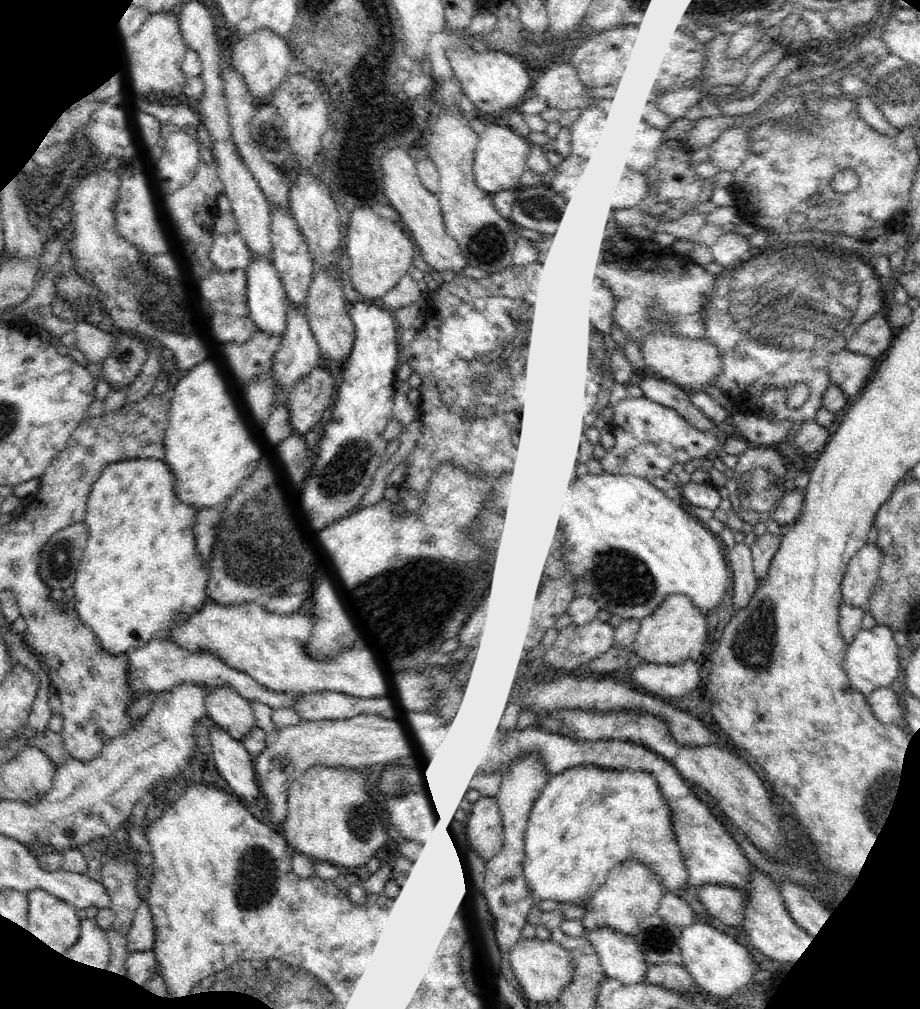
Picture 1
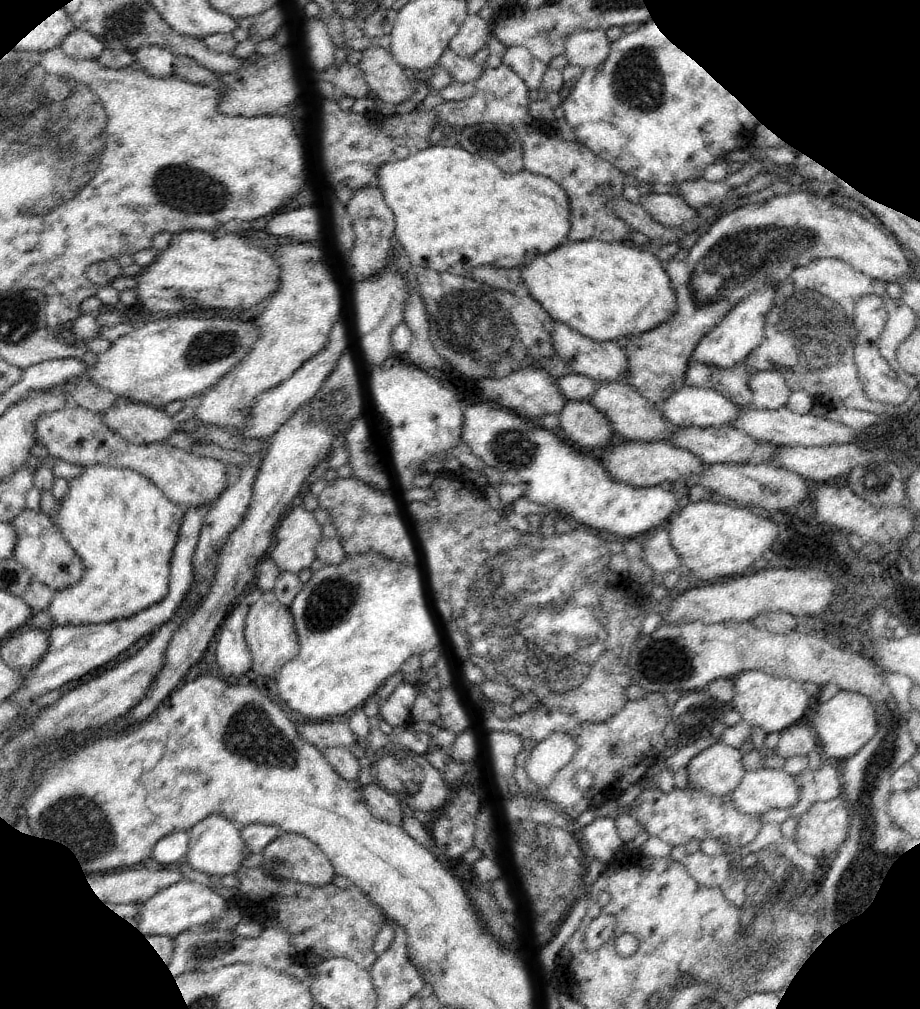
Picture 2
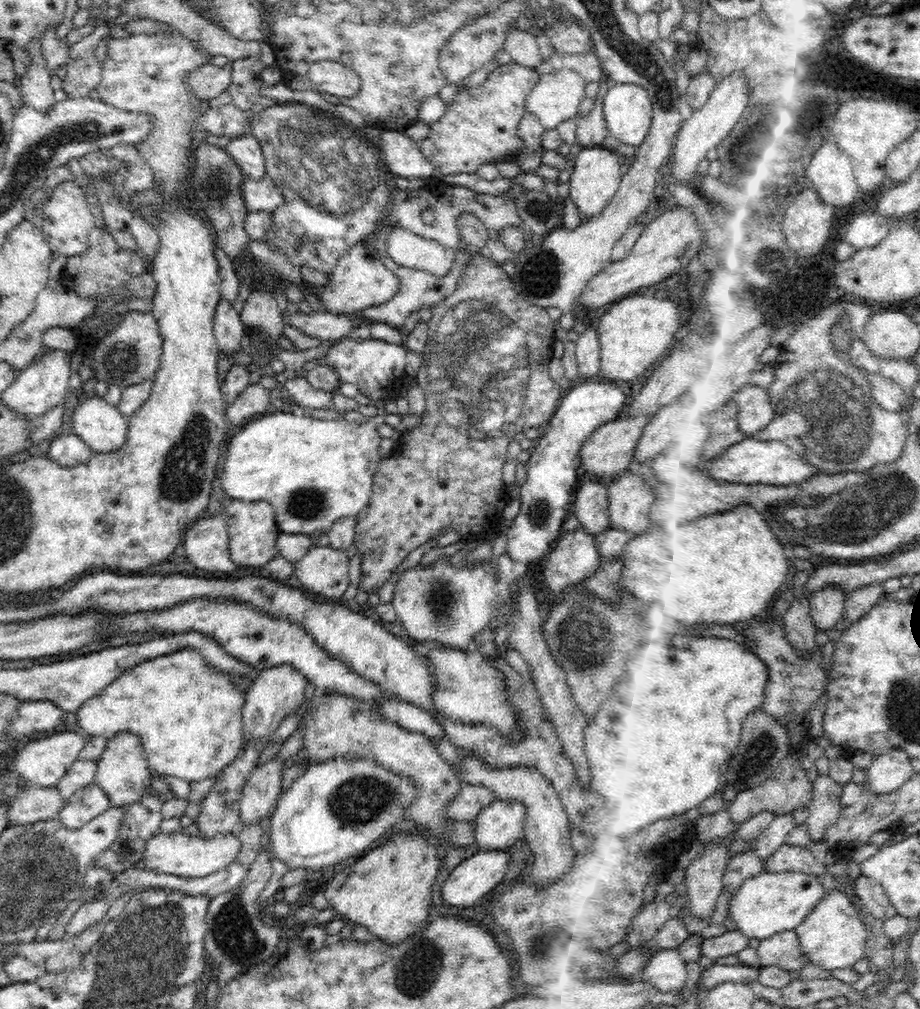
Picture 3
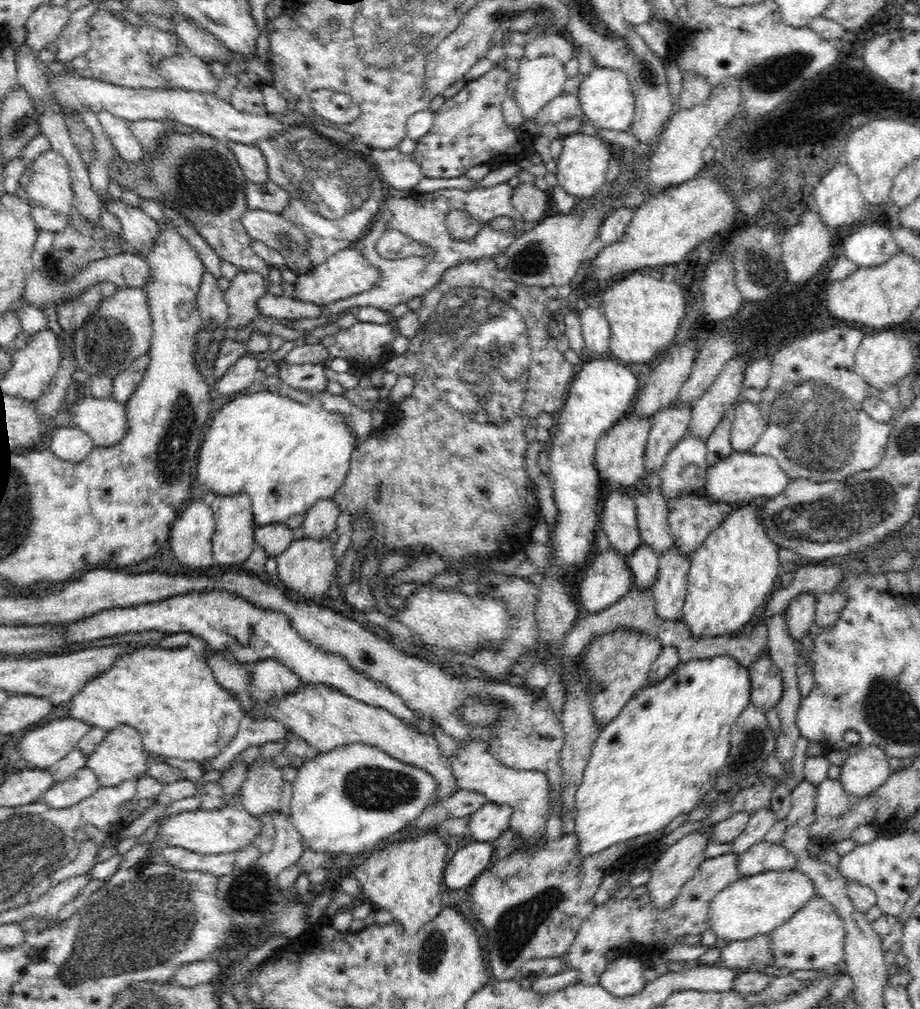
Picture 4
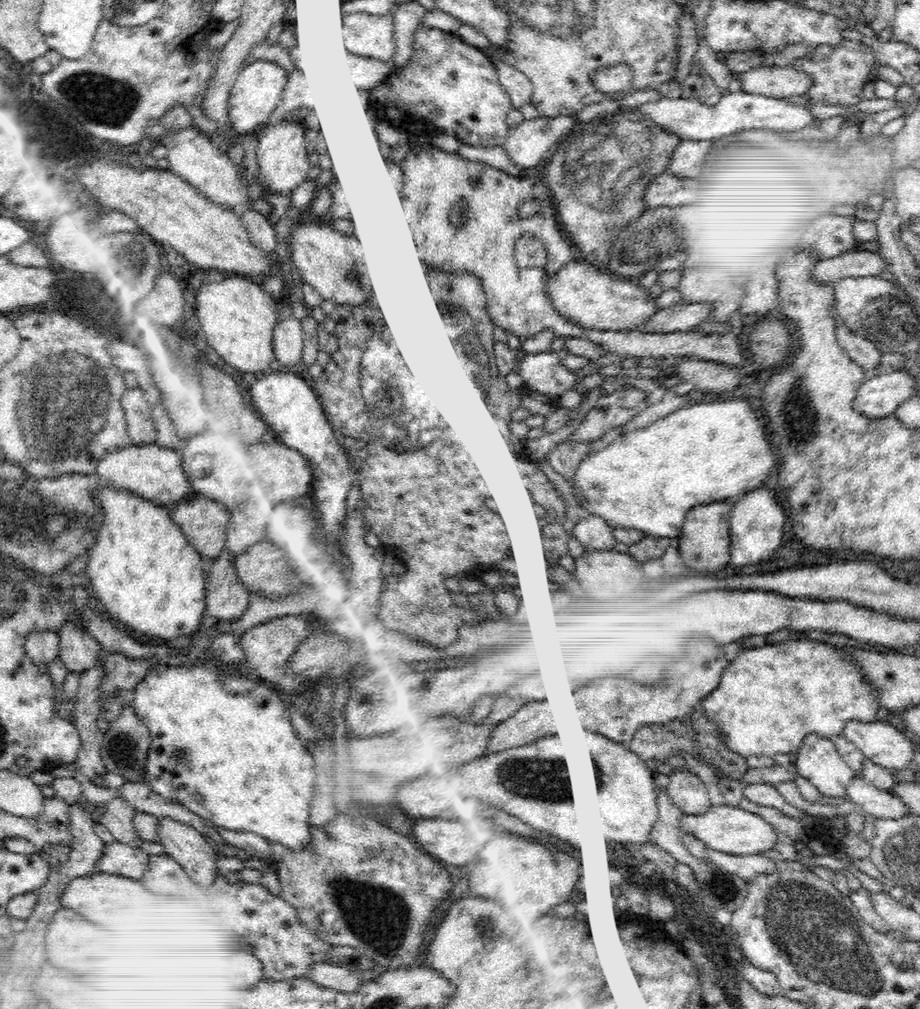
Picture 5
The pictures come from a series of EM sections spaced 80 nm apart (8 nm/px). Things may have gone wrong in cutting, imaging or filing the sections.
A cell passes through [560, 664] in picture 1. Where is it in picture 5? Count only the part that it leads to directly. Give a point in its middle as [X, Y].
[603, 576]

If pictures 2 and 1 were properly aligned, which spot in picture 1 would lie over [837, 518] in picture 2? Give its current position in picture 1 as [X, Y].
[318, 156]

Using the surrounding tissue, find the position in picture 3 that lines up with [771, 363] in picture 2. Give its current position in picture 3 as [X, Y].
[775, 419]

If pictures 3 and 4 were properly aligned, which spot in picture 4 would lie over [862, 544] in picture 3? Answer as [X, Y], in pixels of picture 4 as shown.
[838, 546]

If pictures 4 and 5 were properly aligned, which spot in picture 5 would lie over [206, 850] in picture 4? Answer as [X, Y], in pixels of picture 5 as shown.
[748, 851]

